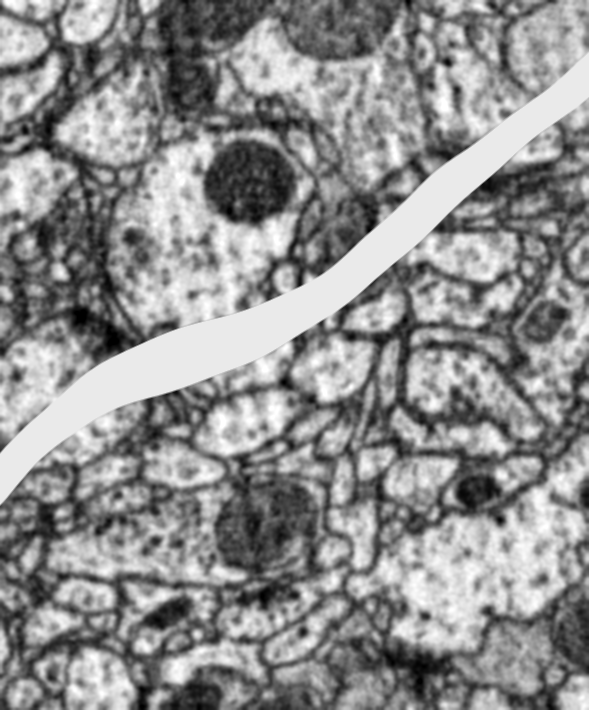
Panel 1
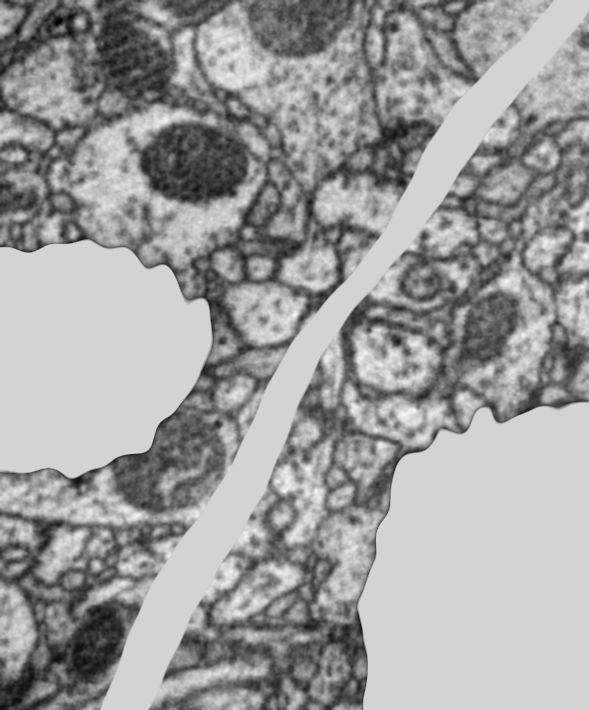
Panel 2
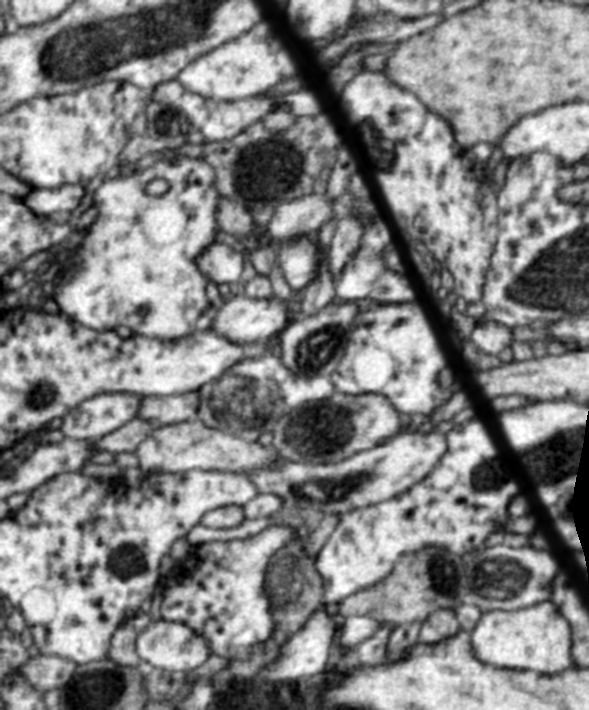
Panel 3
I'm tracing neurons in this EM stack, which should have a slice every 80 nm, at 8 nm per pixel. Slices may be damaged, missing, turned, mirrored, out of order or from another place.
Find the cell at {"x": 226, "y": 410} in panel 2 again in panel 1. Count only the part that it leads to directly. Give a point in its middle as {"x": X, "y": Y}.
{"x": 334, "y": 441}

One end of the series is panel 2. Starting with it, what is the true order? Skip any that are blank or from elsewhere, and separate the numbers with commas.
2, 1, 3

